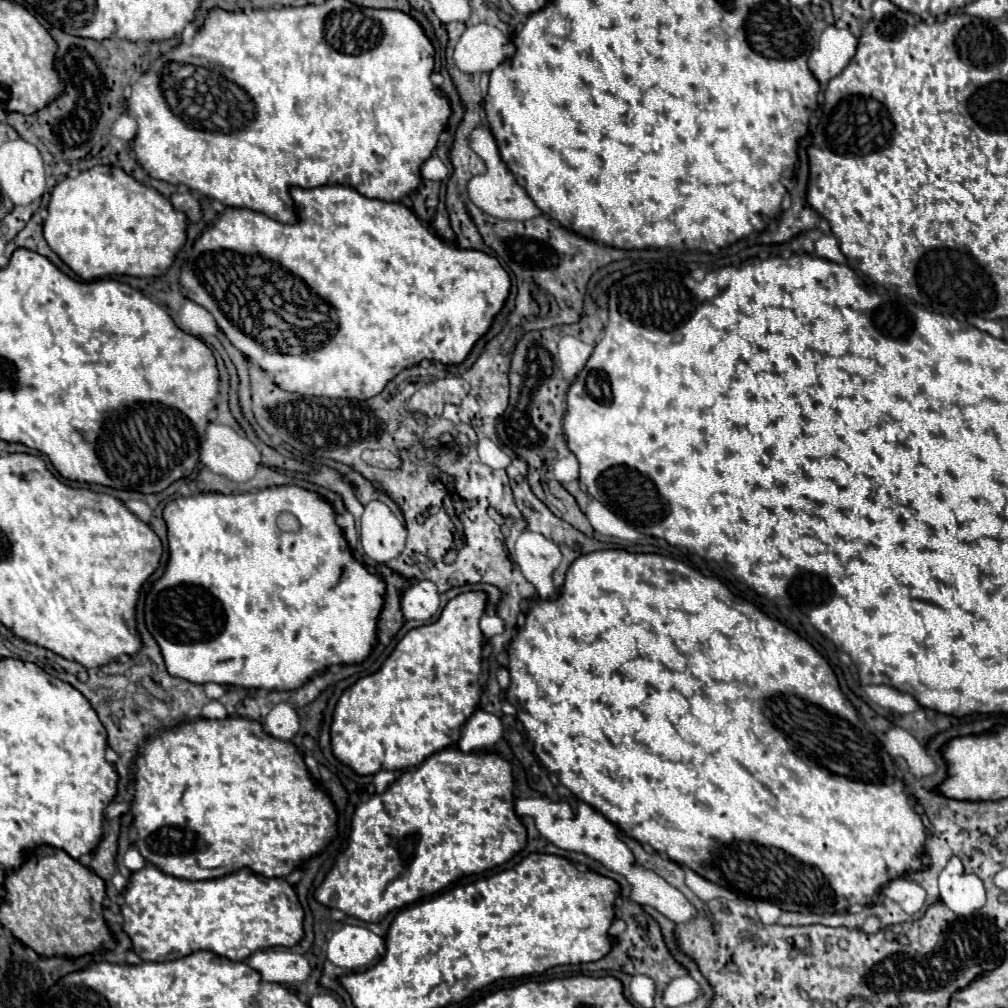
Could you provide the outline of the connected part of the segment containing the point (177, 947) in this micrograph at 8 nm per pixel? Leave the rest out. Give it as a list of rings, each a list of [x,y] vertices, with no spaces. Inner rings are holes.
[[[146,865],[130,875],[122,895],[122,929],[132,941],[132,951],[142,961],[174,961],[194,951],[212,951],[230,961],[244,961],[260,949],[294,947],[304,937],[304,911],[298,903],[294,887],[284,879],[268,879],[264,875],[252,873],[250,869],[240,869],[236,873],[210,881],[186,881],[166,875],[154,865]]]

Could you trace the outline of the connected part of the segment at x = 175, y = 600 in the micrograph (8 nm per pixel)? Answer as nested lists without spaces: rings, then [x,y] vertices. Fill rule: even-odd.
[[[296,485],[268,487],[262,491],[238,493],[238,495],[198,493],[198,495],[178,497],[178,499],[170,501],[164,507],[162,517],[166,521],[170,557],[168,557],[164,575],[160,579],[156,579],[152,583],[150,593],[146,593],[144,621],[146,621],[146,629],[156,639],[156,643],[162,651],[166,669],[172,677],[182,677],[190,683],[210,683],[212,681],[218,685],[234,685],[234,687],[244,687],[244,689],[260,689],[262,687],[268,691],[290,691],[290,689],[302,687],[304,681],[308,681],[316,671],[322,671],[328,665],[360,663],[360,661],[364,661],[364,657],[368,657],[368,653],[372,649],[372,625],[376,625],[376,613],[380,613],[380,597],[384,597],[384,581],[380,581],[380,575],[368,573],[366,565],[352,557],[352,551],[348,549],[348,543],[344,539],[344,533],[336,525],[332,505],[328,501],[324,501],[320,495],[300,489]],[[284,511],[292,513],[300,521],[300,531],[284,533],[278,529],[276,517]],[[230,659],[240,661],[240,665],[226,665],[226,661],[230,661]]]

